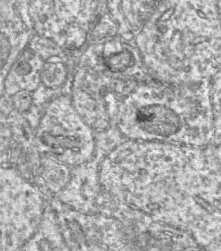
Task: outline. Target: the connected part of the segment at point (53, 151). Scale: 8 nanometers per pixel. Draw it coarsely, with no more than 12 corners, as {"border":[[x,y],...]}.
{"border":[[68,92],[47,105],[34,134],[42,156],[70,168],[94,152],[94,130]]}

